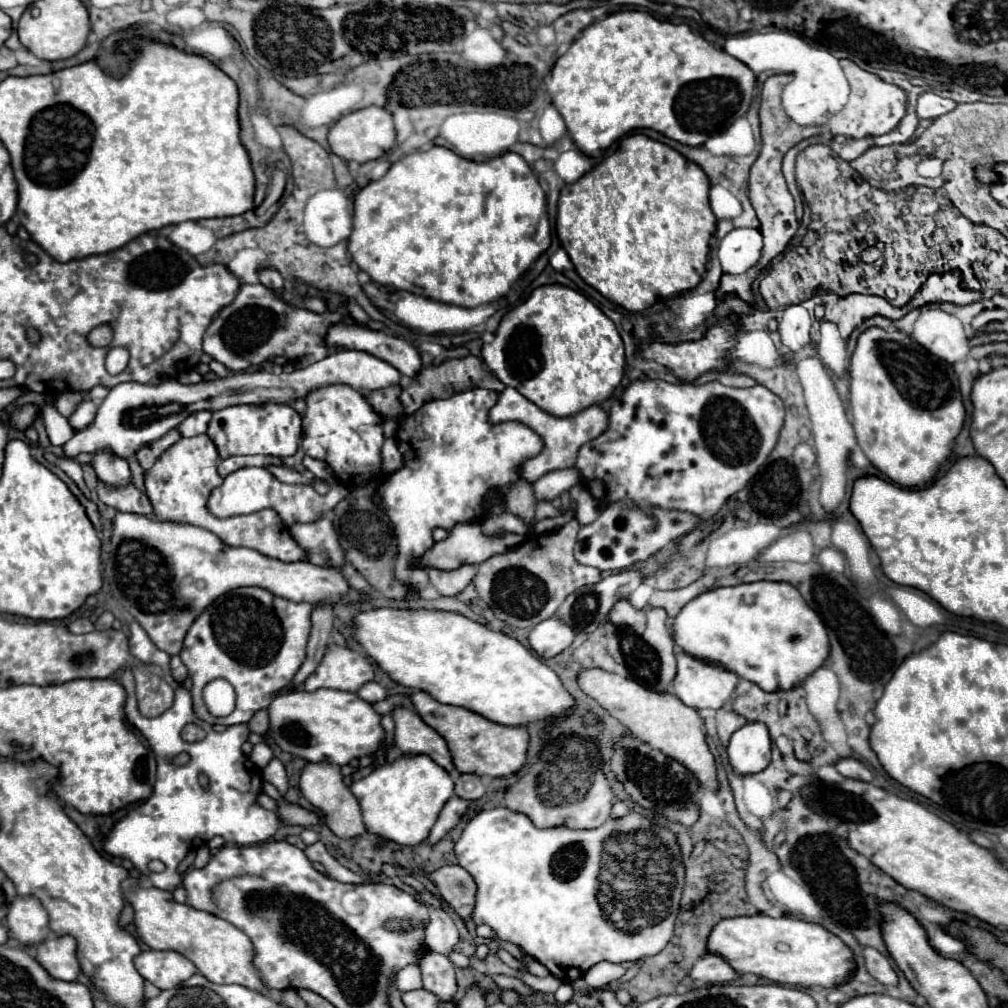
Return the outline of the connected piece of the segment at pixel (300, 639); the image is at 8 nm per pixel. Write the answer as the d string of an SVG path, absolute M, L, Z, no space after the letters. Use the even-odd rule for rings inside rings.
M258 587L234 589L210 603L188 629L180 649L182 663L192 677L198 719L210 725L238 725L248 723L256 711L268 709L270 701L290 685L306 659L312 611L312 603L294 603ZM228 631L232 633L230 637L226 635ZM218 677L226 679L236 691L236 709L228 717L212 717L202 699L204 687Z

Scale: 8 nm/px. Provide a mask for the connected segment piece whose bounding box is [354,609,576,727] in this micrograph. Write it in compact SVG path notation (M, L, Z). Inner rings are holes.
M376 609L356 617L356 639L364 653L372 657L398 685L430 693L438 703L470 709L498 725L528 727L538 721L554 719L576 707L574 697L564 689L558 675L532 655L516 639L496 633L460 613L444 611L406 611L406 609Z

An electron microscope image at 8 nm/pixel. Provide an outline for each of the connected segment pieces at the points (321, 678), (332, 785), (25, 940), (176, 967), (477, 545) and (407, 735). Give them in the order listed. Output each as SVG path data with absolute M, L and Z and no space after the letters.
M336 643L328 645L318 669L304 681L306 691L336 689L356 693L364 683L374 679L374 669L368 657Z
M308 763L302 771L300 777L300 789L302 795L324 815L324 823L328 825L328 829L340 837L340 839L354 839L366 833L364 823L362 823L362 815L360 815L360 805L358 799L350 793L350 789L344 785L340 767L330 765L330 763Z
M16 897L10 905L10 913L6 915L6 927L14 939L22 945L34 945L46 941L50 937L48 913L34 897Z
M142 951L134 963L138 973L158 989L172 989L198 973L194 963L176 951Z
M474 521L474 523L458 523L452 531L450 531L450 537L440 541L440 543L434 543L434 547L430 547L424 555L422 555L422 561L418 561L418 565L422 565L422 569L442 569L442 571L454 571L458 569L460 565L466 565L466 563L482 563L486 561L488 557L496 555L496 553L504 553L512 547L516 547L524 537L520 535L504 535L504 537L486 537L482 535L480 531L480 523Z
M400 707L392 711L392 717L396 723L394 743L402 751L402 755L406 757L428 755L434 763L444 767L448 773L454 769L446 741L432 727L428 727L418 713Z

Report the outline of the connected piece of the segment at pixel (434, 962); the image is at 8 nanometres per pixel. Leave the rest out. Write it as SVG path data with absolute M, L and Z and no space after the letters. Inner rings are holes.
M428 951L420 961L420 971L424 989L438 995L442 1001L452 1001L456 993L456 977L454 977L454 965L446 955Z

